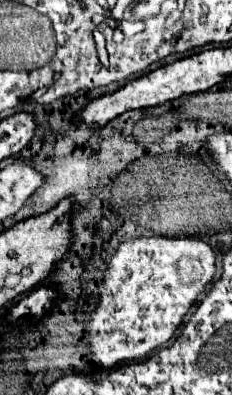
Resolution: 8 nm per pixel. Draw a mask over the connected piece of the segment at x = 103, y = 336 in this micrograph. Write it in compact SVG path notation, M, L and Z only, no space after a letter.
M151 236L151 238L135 238L123 242L109 262L103 286L99 288L97 312L91 318L89 344L91 352L97 356L97 366L111 368L123 360L137 360L147 356L151 350L167 344L173 338L173 334L179 330L191 306L197 302L199 294L205 292L213 276L215 276L215 252L203 240Z

